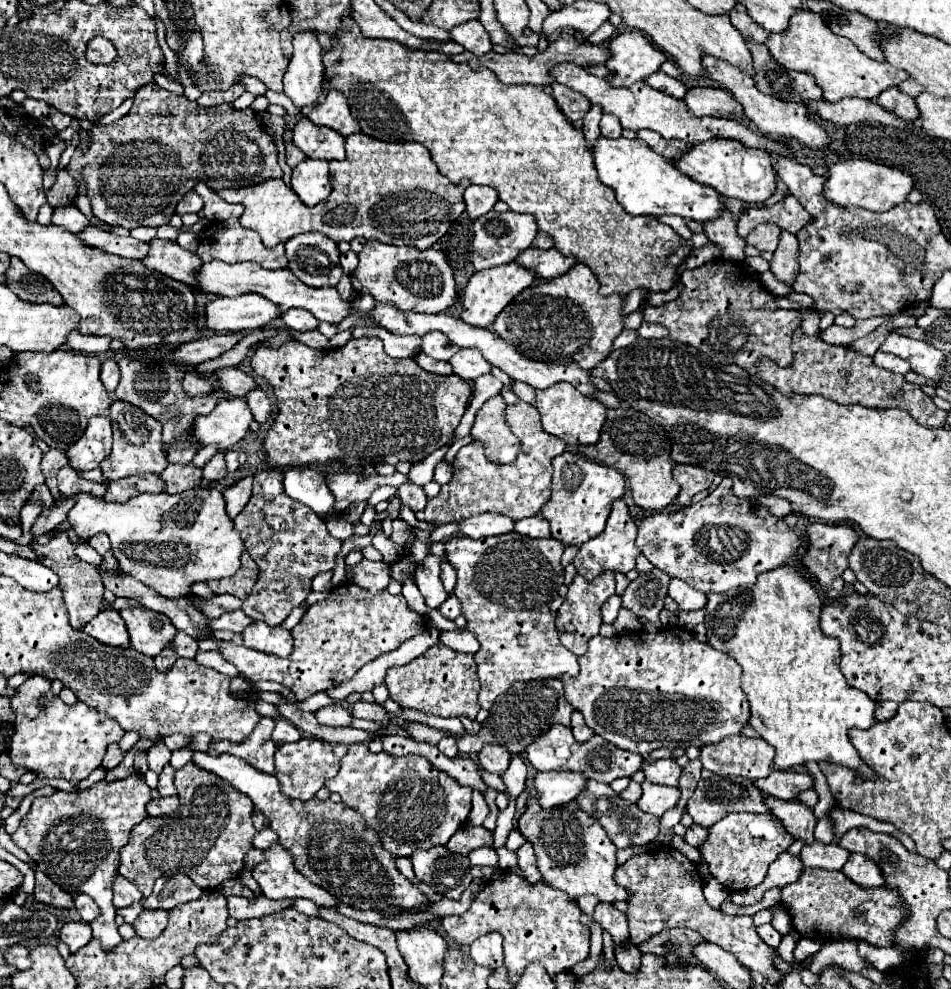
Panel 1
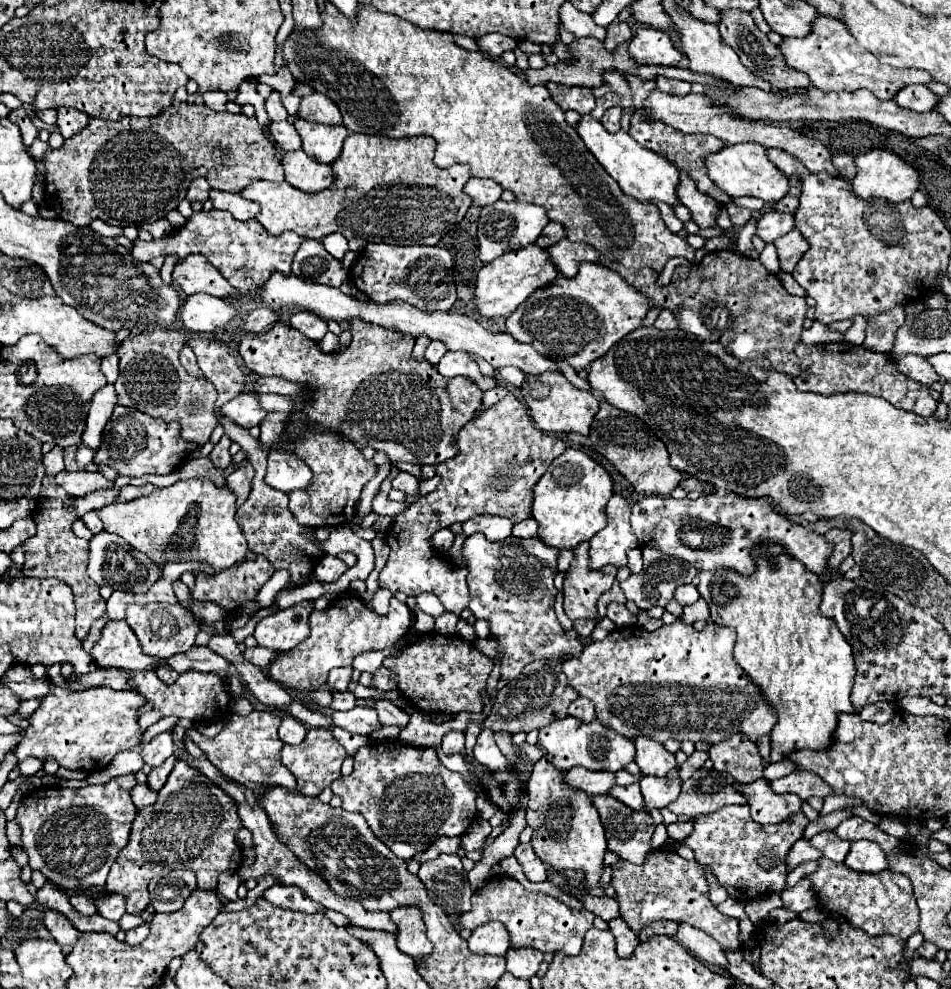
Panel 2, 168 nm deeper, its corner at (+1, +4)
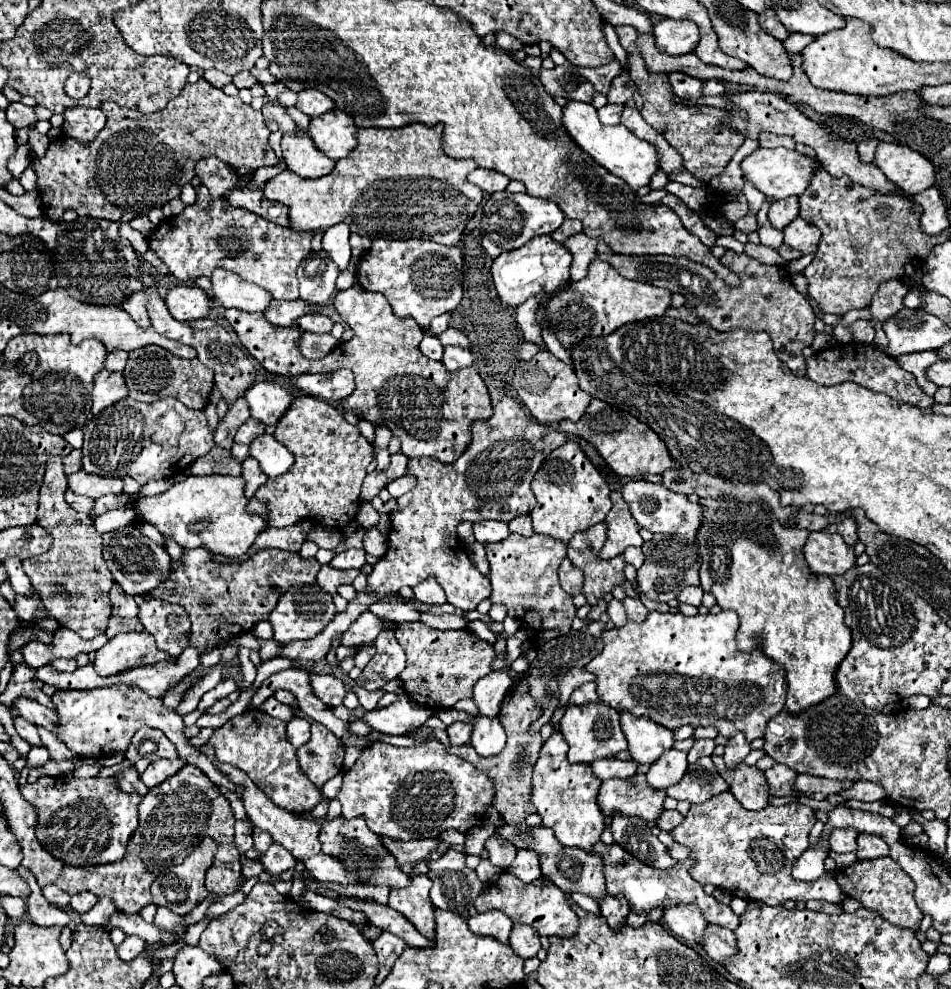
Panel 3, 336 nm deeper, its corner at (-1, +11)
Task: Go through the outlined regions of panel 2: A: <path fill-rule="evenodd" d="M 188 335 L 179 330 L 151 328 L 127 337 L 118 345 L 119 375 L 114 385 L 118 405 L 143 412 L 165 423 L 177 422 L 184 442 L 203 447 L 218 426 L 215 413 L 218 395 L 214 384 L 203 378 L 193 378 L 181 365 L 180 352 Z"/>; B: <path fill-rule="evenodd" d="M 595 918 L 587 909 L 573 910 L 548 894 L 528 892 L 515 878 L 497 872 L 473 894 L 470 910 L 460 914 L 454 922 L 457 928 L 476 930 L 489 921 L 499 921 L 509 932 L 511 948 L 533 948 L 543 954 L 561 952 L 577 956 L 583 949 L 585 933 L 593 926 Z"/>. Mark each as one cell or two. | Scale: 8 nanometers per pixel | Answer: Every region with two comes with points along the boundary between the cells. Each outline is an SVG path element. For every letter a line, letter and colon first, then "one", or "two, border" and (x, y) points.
A: one
B: one

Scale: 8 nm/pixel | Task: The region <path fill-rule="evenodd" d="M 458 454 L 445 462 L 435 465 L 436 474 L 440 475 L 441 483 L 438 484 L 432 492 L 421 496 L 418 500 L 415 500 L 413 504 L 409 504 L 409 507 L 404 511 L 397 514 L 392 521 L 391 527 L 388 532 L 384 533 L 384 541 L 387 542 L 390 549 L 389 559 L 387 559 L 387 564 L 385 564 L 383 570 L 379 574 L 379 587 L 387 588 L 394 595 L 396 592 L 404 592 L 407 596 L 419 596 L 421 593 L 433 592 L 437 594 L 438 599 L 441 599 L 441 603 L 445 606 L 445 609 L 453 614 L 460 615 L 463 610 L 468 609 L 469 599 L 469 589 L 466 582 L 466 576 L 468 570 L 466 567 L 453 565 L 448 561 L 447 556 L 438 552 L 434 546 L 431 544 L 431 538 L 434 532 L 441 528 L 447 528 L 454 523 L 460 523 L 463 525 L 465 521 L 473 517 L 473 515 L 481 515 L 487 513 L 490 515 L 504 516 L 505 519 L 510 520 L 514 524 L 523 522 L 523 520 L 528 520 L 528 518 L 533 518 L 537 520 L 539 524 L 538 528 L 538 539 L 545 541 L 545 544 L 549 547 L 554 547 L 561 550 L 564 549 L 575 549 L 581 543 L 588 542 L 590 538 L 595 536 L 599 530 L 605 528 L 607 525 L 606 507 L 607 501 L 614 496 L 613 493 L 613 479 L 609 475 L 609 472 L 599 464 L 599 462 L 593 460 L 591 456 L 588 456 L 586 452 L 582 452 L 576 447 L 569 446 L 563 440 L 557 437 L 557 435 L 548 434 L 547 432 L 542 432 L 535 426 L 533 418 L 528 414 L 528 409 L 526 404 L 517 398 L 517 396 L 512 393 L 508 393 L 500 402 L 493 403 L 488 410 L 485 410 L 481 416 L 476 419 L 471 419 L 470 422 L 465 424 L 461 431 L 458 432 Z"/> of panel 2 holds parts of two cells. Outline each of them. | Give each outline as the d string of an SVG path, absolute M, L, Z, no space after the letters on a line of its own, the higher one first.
M508 393L500 402L493 403L481 416L471 419L458 432L458 454L445 462L435 465L436 474L440 475L441 483L432 492L421 496L404 511L397 514L388 532L384 533L384 541L390 549L389 559L379 574L379 587L387 588L394 595L404 592L407 596L419 596L421 593L433 592L453 614L460 615L468 609L469 589L466 582L466 567L453 565L447 556L438 552L431 544L434 532L447 528L454 523L463 525L473 515L487 513L504 516L514 524L532 517L535 484L541 479L555 458L561 456L568 448L557 435L542 432L535 426L533 418L528 414L526 404L512 393Z
M568 446L535 484L532 518L539 524L538 539L560 551L588 542L607 525L607 501L613 496L613 479L609 472L586 452Z

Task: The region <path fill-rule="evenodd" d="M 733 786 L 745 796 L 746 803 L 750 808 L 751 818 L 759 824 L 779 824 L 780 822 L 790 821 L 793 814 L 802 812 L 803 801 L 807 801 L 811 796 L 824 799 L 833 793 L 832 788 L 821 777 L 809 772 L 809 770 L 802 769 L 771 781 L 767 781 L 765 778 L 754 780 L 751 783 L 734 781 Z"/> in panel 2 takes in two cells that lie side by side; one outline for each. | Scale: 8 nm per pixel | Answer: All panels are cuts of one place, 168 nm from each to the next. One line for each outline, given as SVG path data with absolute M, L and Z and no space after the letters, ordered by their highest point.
M802 769L771 780L769 784L776 794L795 794L804 801L811 796L824 799L833 793L832 788L821 777L809 770Z
M765 778L751 783L734 781L733 786L745 796L751 818L759 824L790 821L793 814L802 812L801 806L804 800L795 794L776 794Z

